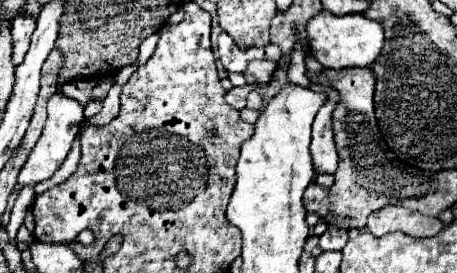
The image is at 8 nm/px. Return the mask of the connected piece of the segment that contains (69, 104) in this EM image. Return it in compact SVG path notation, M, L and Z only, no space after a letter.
M55 93L53 99L49 99L49 103L47 103L47 121L45 121L45 127L43 127L43 133L41 133L39 141L35 143L33 151L29 153L27 163L23 165L23 169L21 169L19 177L17 177L17 183L21 187L45 181L45 179L53 177L53 173L61 167L67 153L71 151L73 139L75 139L77 129L79 129L79 125L83 121L83 109L85 107L81 103L77 103L71 97L65 97L63 93Z

